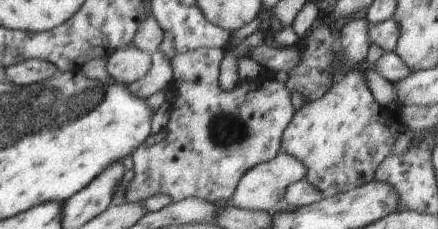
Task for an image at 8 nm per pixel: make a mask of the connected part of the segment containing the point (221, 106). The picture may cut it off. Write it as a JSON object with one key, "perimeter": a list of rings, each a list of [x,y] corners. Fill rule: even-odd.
{"perimeter":[[[213,47],[197,48],[197,50],[189,50],[187,52],[175,54],[175,58],[172,60],[172,86],[175,94],[175,100],[171,102],[172,112],[170,119],[165,126],[167,135],[163,140],[161,140],[161,142],[150,147],[144,147],[141,145],[131,154],[131,160],[134,166],[134,176],[129,184],[127,184],[127,190],[125,192],[126,202],[137,202],[137,204],[144,206],[145,200],[147,200],[147,198],[151,198],[151,196],[155,196],[155,194],[168,194],[175,202],[183,200],[187,197],[203,198],[203,200],[209,200],[209,202],[213,203],[217,200],[226,200],[229,202],[230,198],[233,198],[233,192],[235,192],[235,188],[237,188],[237,183],[241,180],[241,178],[243,178],[243,174],[245,174],[245,172],[249,172],[249,170],[251,170],[254,166],[257,166],[257,164],[269,162],[282,150],[281,141],[283,131],[287,128],[287,126],[289,126],[289,122],[291,122],[294,115],[289,90],[285,90],[285,85],[281,82],[265,81],[262,84],[259,84],[259,82],[255,82],[255,80],[248,79],[240,80],[239,84],[233,90],[225,92],[219,84],[220,66],[222,60],[224,59],[225,53],[226,50]]]}

